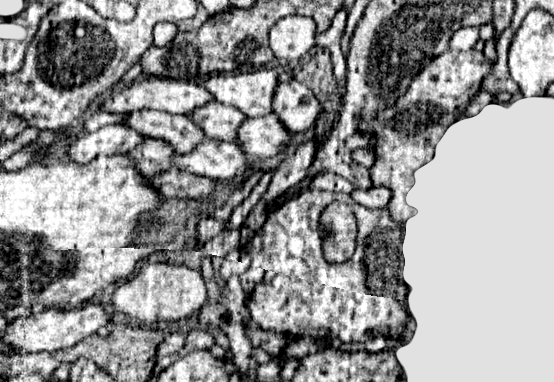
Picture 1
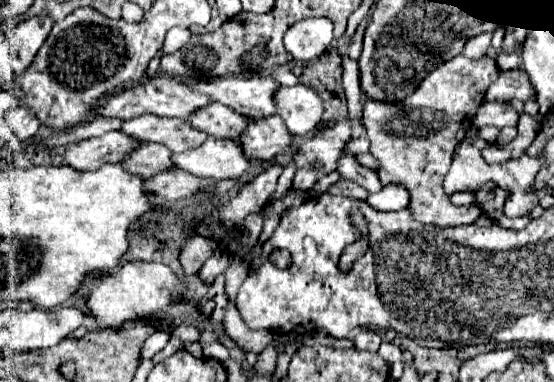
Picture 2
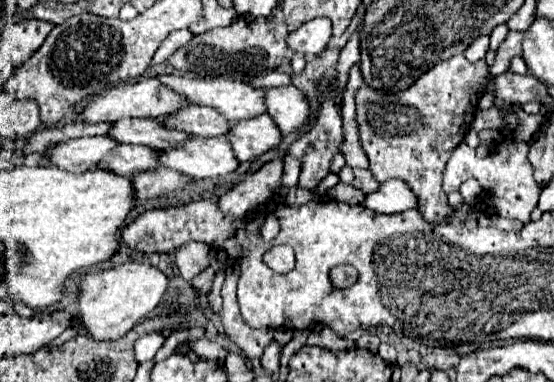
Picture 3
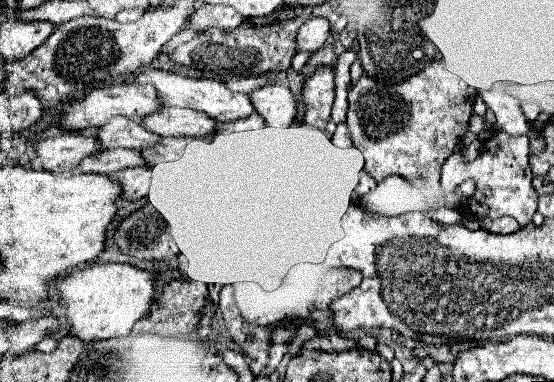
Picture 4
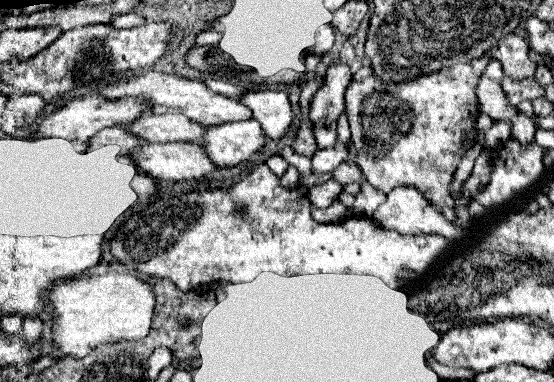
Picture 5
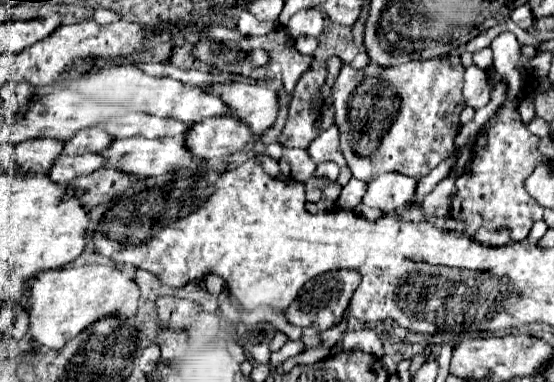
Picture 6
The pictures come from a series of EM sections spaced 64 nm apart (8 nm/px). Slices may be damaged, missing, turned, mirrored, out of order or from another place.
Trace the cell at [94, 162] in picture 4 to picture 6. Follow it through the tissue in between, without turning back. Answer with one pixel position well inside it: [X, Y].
[69, 168]

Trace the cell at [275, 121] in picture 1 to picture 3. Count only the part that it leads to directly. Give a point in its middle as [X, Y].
[254, 138]

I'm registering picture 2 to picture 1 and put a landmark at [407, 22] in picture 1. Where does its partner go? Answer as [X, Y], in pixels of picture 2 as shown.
[421, 25]

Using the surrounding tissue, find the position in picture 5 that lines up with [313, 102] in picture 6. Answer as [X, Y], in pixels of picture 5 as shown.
[320, 110]

